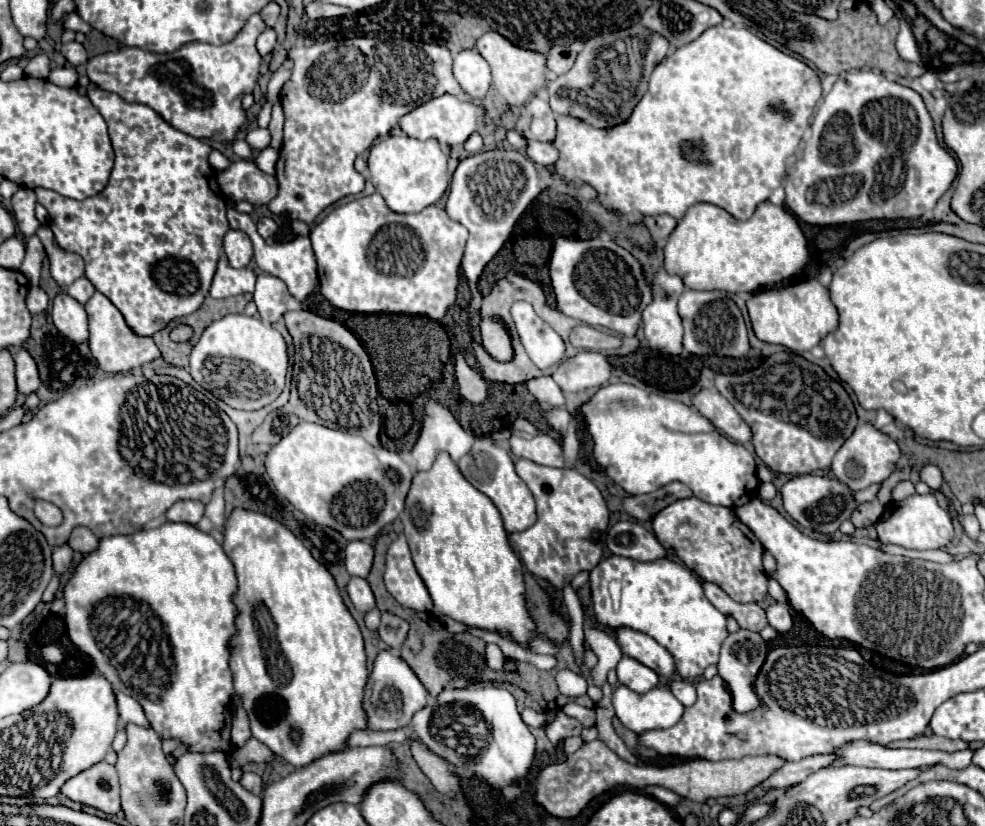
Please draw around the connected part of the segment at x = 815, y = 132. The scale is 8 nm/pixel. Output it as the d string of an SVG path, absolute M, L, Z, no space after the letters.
M844 72L820 100L804 150L786 174L784 204L798 220L814 226L918 218L936 206L938 198L952 186L956 174L956 160L938 144L932 118L918 92L886 80L880 72Z

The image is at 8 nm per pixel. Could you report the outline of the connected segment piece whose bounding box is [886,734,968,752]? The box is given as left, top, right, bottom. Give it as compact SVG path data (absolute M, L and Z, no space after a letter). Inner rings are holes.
M930 734L930 736L918 736L918 738L912 738L912 740L890 742L886 748L924 748L924 750L956 752L956 750L968 748L968 742L964 742L964 740L950 740L950 738L942 738L942 736Z

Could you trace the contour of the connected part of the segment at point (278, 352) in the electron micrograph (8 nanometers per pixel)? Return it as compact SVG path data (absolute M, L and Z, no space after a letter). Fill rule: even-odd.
M226 314L212 322L190 354L192 378L216 398L238 410L258 410L284 390L288 370L286 342L272 324L246 314Z

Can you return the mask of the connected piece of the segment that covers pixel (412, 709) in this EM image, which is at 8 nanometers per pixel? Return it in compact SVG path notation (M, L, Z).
M384 650L378 654L370 680L366 684L366 696L364 696L364 710L368 712L368 728L374 730L396 730L404 728L412 716L422 710L428 704L428 692L422 686L422 682L416 678L416 674L410 670L410 666L392 652Z

